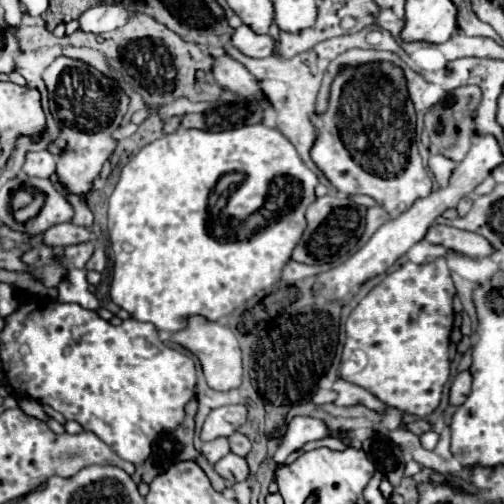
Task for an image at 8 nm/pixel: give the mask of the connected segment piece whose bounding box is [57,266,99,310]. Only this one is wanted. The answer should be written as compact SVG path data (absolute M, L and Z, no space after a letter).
M69 266L69 272L67 272L67 278L65 282L61 282L61 286L57 288L59 290L59 296L57 300L59 302L75 302L87 310L97 310L99 308L99 302L97 298L89 292L87 288L87 280L85 280L85 270L77 270L73 266Z

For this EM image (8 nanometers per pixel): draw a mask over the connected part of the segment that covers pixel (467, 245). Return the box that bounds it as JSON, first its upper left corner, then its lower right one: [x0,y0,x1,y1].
[425,224,493,258]

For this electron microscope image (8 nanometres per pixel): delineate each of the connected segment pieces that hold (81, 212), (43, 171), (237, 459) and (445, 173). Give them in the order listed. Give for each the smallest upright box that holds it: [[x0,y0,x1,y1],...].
[[65,194,93,228],[23,150,55,178],[215,454,249,482],[427,154,457,186]]

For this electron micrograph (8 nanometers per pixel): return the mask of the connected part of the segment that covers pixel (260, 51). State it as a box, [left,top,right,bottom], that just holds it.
[229,26,275,58]

